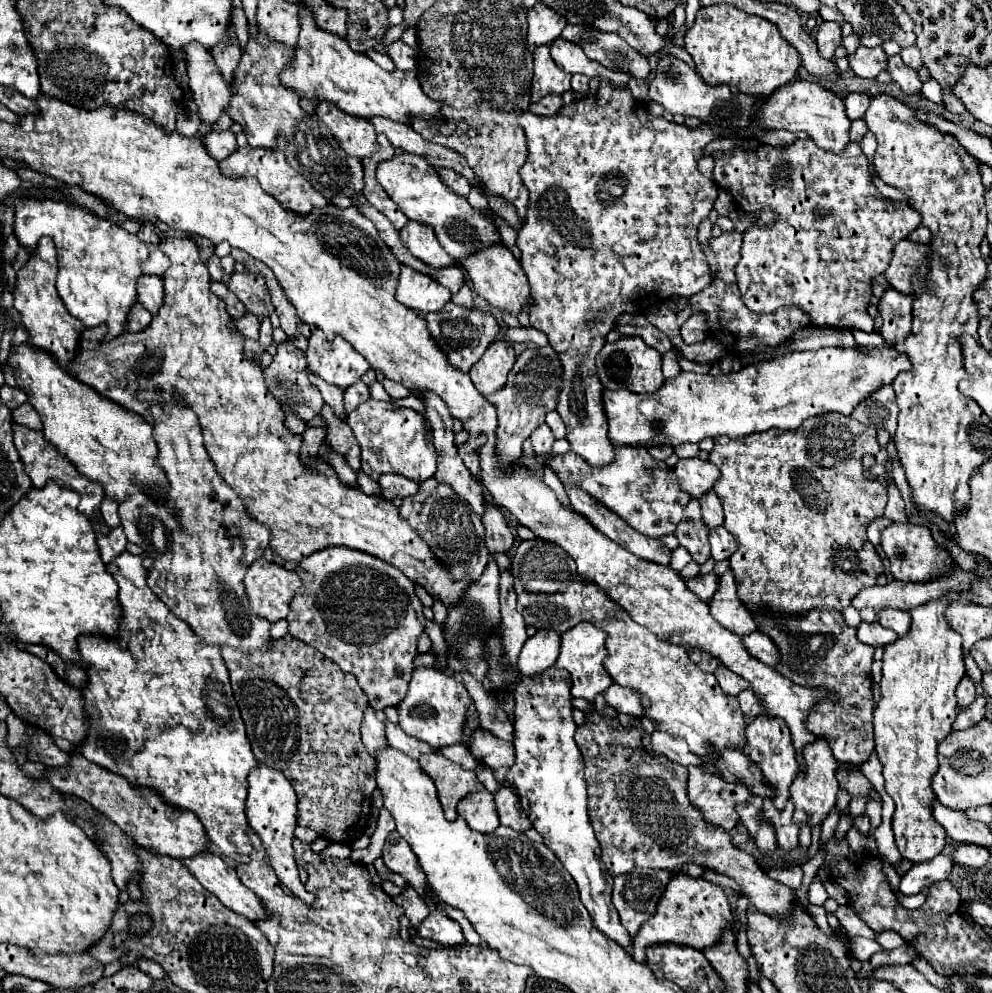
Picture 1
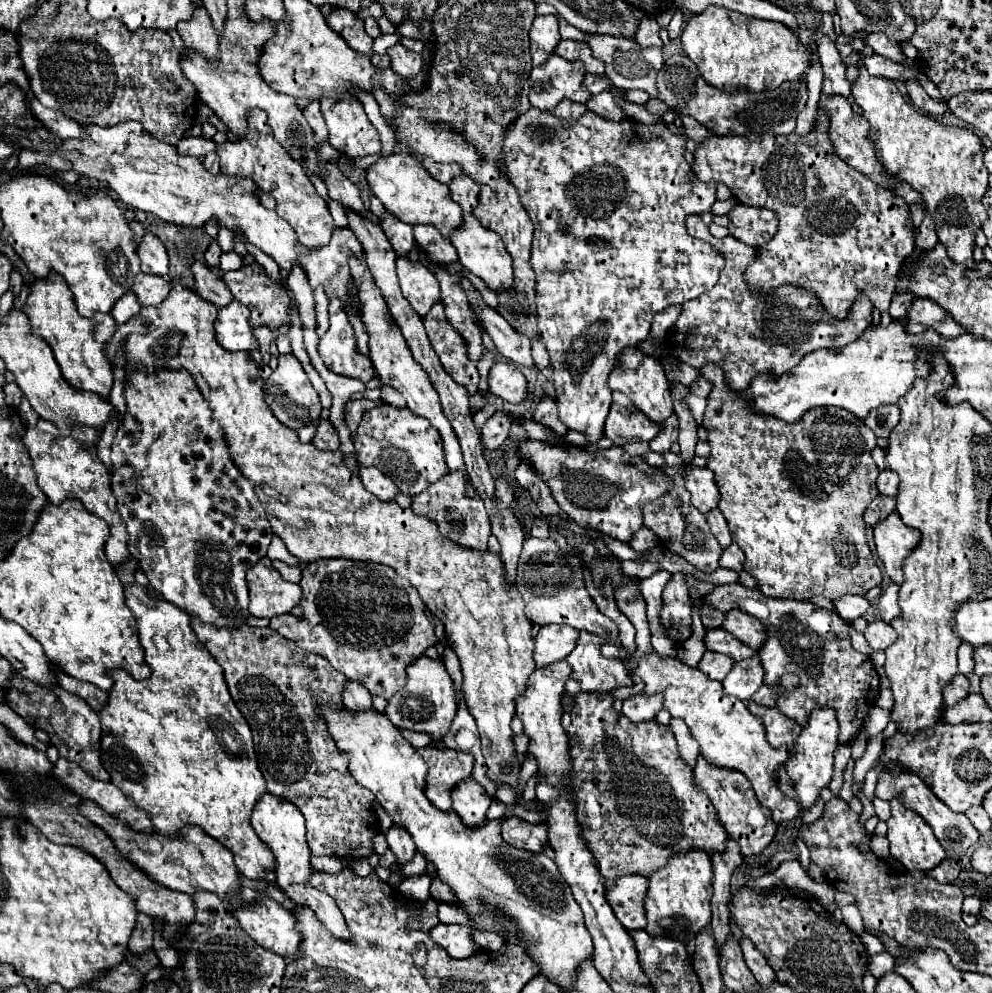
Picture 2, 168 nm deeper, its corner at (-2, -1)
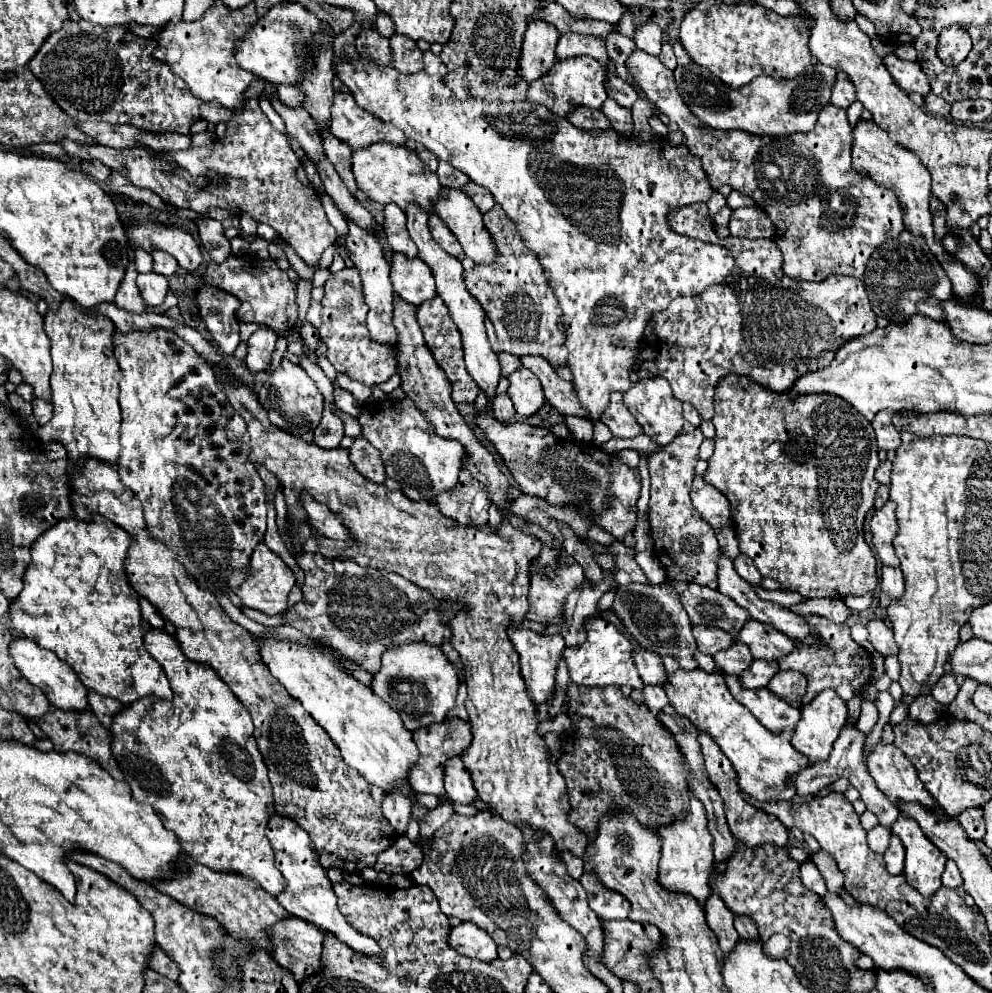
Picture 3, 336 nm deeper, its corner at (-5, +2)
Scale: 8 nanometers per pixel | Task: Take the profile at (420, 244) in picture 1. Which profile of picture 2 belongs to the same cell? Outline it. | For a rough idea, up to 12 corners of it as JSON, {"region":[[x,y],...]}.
{"region":[[416,225],[416,243],[440,263],[456,261],[454,245],[436,227]]}

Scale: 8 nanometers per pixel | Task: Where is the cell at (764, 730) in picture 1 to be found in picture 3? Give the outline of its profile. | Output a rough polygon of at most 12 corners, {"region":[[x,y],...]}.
{"region":[[725,676],[733,698],[771,732],[797,728],[799,708],[767,688],[741,688]]}

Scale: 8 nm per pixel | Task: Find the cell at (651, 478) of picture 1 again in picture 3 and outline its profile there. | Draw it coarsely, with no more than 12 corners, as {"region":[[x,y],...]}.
{"region":[[479,416],[523,494],[577,508],[617,540],[641,476],[549,428]]}

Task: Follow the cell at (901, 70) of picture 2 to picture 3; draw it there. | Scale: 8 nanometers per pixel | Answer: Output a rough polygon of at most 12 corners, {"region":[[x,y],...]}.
{"region":[[895,54],[883,58],[889,74],[905,92],[927,96],[929,80],[917,62]]}

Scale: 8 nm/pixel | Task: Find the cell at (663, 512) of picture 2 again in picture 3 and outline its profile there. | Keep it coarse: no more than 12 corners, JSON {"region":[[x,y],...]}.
{"region":[[703,432],[649,456],[653,552],[717,588],[715,530],[691,506]]}

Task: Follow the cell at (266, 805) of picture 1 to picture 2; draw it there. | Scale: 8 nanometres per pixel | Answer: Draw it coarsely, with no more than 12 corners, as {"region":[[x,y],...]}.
{"region":[[262,795],[256,835],[276,857],[276,885],[310,907],[328,931],[350,941],[334,899],[310,883],[302,813]]}

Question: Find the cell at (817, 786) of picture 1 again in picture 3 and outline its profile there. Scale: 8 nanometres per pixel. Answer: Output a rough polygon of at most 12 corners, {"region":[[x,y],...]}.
{"region":[[823,690],[801,708],[791,744],[813,766],[829,758],[847,704]]}

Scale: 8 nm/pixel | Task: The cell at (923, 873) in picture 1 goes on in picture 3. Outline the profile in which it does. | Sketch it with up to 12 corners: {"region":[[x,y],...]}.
{"region":[[947,860],[943,886],[957,888],[963,882],[953,860]]}

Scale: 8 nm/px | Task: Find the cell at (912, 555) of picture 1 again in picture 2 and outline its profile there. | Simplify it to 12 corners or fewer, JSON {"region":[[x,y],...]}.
{"region":[[892,511],[874,525],[874,543],[888,577],[902,583],[902,561],[920,533]]}

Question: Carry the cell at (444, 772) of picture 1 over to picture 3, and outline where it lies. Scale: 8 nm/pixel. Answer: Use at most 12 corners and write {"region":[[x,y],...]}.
{"region":[[451,718],[413,732],[421,752],[409,784],[445,796],[447,760],[471,746],[471,728]]}

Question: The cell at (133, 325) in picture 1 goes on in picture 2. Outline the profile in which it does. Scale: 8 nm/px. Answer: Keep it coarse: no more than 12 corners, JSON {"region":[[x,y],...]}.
{"region":[[132,291],[122,295],[110,315],[126,323],[140,313],[140,303]]}

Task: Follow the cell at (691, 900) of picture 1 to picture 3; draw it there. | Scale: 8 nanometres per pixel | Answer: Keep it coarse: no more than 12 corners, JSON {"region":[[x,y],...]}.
{"region":[[701,802],[661,834],[659,884],[711,896],[713,838]]}

